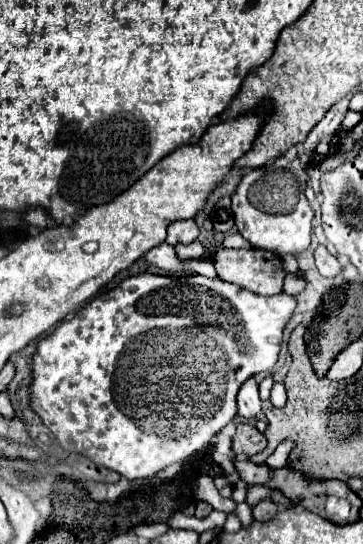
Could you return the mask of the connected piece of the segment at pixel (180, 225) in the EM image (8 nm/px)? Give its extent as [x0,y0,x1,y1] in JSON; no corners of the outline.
[166,220,200,246]

